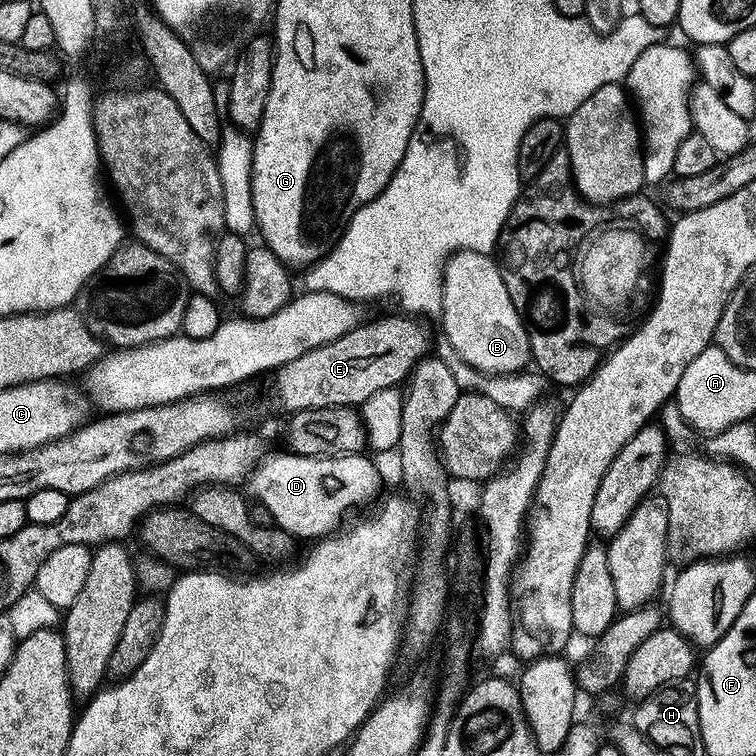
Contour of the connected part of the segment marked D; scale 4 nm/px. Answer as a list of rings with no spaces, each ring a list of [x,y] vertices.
[[[265,455],[253,468],[250,485],[253,494],[260,499],[261,506],[272,515],[271,523],[286,530],[297,541],[315,542],[333,535],[345,523],[344,515],[351,508],[368,503],[371,505],[381,495],[380,472],[374,461],[367,460],[367,455],[285,455]]]

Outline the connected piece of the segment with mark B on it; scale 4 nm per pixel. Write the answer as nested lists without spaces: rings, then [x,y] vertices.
[[[466,250],[448,257],[440,319],[444,338],[468,365],[488,375],[508,375],[529,365],[529,336],[523,315],[514,306],[511,289],[502,280],[499,263],[492,258],[489,253]]]

